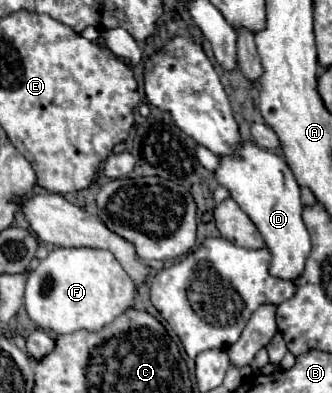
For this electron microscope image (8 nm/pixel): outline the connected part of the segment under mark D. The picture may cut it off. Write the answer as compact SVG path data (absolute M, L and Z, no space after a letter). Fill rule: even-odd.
M241 140L241 146L233 154L219 156L219 166L213 172L213 178L229 190L231 198L241 206L241 210L253 220L253 224L261 232L273 256L269 272L283 280L293 280L293 276L297 278L303 272L305 260L311 252L311 240L301 220L303 206L299 198L299 184L295 182L291 170L285 180L283 168L289 166L275 152L263 150L249 140Z

